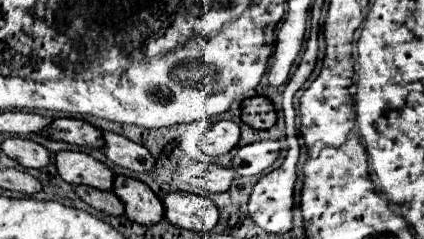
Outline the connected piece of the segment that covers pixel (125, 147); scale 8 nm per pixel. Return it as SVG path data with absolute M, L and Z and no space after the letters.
M104 132L102 138L104 138L102 152L114 164L134 170L134 172L148 172L154 166L154 158L150 156L150 152L144 146L140 146L120 134L114 134L114 132Z

